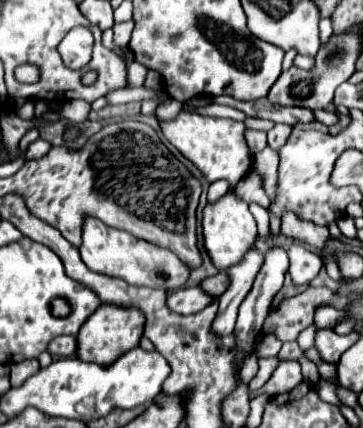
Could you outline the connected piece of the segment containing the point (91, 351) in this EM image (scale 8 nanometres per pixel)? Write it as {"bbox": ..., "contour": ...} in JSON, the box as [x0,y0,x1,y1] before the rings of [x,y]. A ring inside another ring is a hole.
{"bbox":[79,304,143,366],"contour":[[[101,304],[99,310],[87,318],[79,330],[79,358],[85,362],[97,362],[101,366],[111,366],[119,356],[139,346],[143,334],[143,314],[139,310],[121,310],[117,306]]]}

